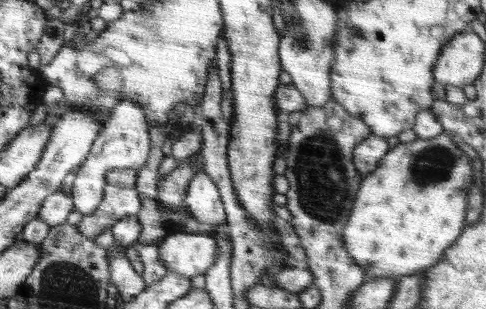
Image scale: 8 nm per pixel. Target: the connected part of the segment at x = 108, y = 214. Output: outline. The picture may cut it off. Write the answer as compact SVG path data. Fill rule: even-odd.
M106 183L103 201L99 207L91 215L83 215L81 222L75 226L81 234L96 238L105 229L113 227L119 218L127 214L136 214L139 209L141 209L141 200L136 187L119 187Z

